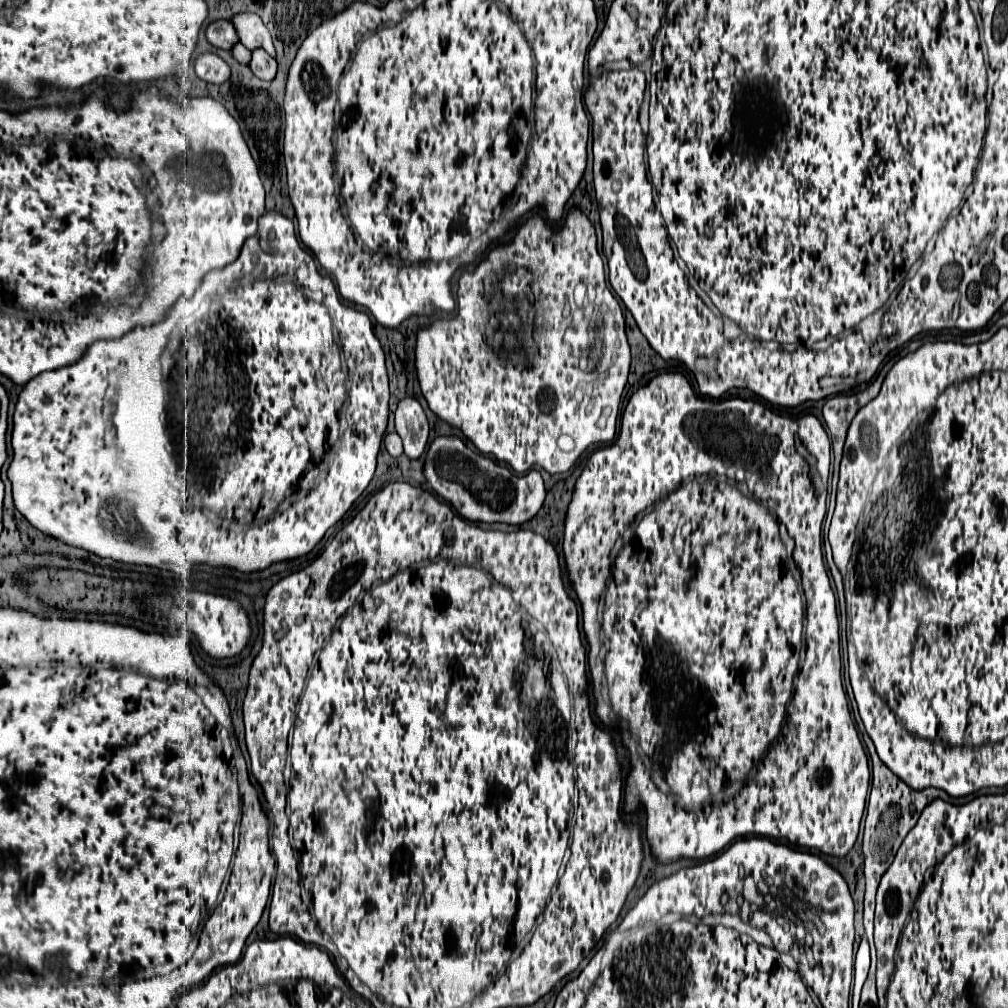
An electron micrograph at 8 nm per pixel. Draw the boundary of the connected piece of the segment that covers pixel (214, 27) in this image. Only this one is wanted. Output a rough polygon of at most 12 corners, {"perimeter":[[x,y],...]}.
{"perimeter":[[231,21],[207,27],[211,45],[231,51],[239,41]]}

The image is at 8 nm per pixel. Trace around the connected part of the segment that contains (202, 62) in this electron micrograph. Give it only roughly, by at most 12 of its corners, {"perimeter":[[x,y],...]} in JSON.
{"perimeter":[[215,53],[195,61],[195,73],[207,83],[227,83],[231,67]]}

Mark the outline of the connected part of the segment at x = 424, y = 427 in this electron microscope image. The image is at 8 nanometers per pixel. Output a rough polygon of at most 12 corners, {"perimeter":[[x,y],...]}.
{"perimeter":[[403,399],[395,429],[405,455],[419,459],[429,439],[429,423],[417,399]]}

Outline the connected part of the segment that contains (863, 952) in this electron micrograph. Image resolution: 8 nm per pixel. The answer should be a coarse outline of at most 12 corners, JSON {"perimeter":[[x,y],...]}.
{"perimeter":[[861,941],[855,955],[855,991],[859,997],[869,971],[869,943]]}

